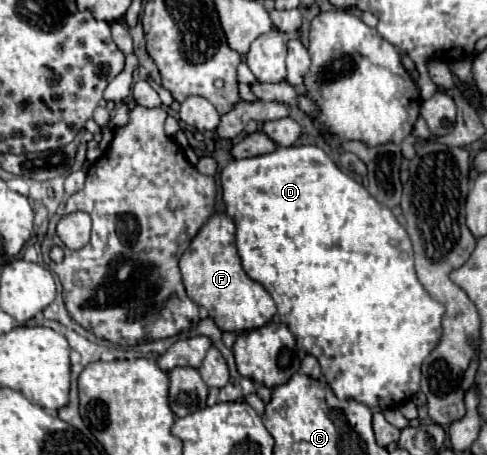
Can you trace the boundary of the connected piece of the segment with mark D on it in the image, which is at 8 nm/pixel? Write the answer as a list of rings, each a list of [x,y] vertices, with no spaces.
[[[290,146],[290,148],[276,148],[272,154],[256,156],[256,158],[244,158],[244,160],[232,160],[222,170],[222,194],[226,202],[226,212],[232,216],[236,224],[236,246],[242,260],[242,268],[246,274],[260,282],[270,296],[274,298],[278,306],[280,320],[294,332],[294,338],[298,340],[298,348],[316,356],[322,374],[332,386],[334,394],[338,398],[354,398],[370,408],[390,408],[398,406],[398,402],[410,400],[414,394],[420,392],[420,366],[424,358],[438,346],[442,336],[442,314],[444,306],[438,304],[428,296],[428,292],[422,288],[422,284],[416,278],[414,272],[414,254],[412,254],[412,242],[408,238],[408,232],[400,226],[396,216],[390,208],[378,204],[368,190],[356,182],[352,176],[344,174],[322,148],[318,146]]]

